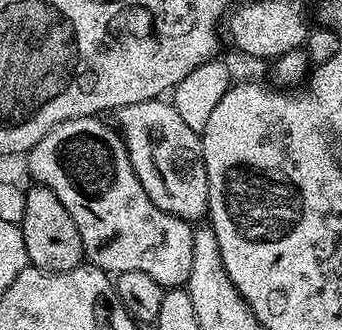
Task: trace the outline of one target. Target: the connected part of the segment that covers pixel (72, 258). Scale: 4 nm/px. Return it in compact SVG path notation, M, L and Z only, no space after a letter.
M32 186L25 191L25 218L22 221L24 241L28 250L28 263L44 272L65 272L85 263L86 251L76 217L62 206L58 194L43 186Z

